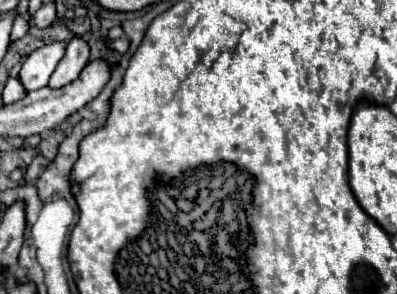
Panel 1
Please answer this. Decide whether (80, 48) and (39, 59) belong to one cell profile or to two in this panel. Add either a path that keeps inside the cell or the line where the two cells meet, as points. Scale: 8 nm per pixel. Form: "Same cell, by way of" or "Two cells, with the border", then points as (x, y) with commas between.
Two cells, with the border (47, 87), (50, 76), (54, 73), (58, 62), (64, 57), (67, 42)

